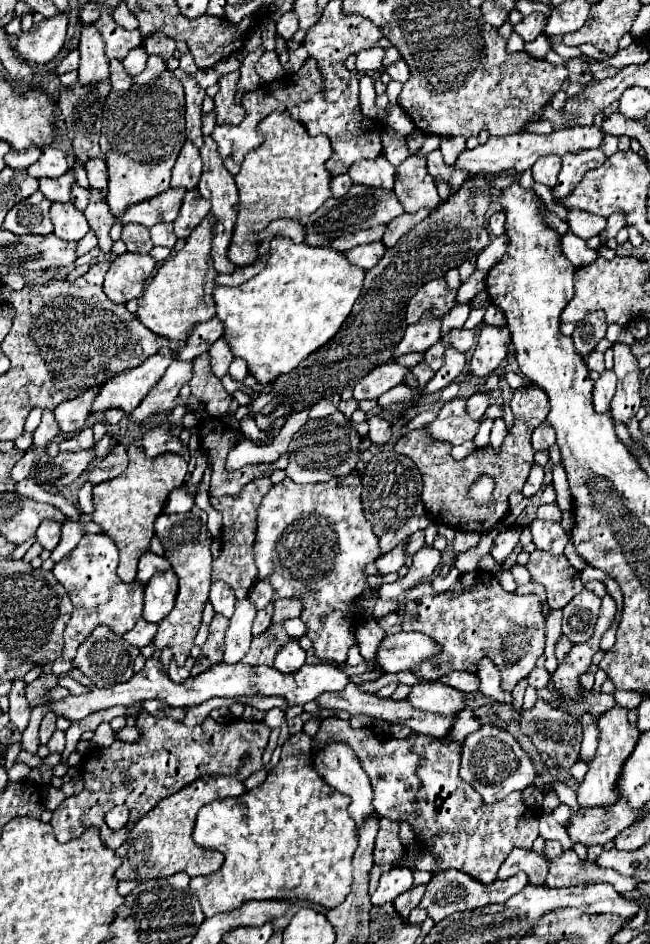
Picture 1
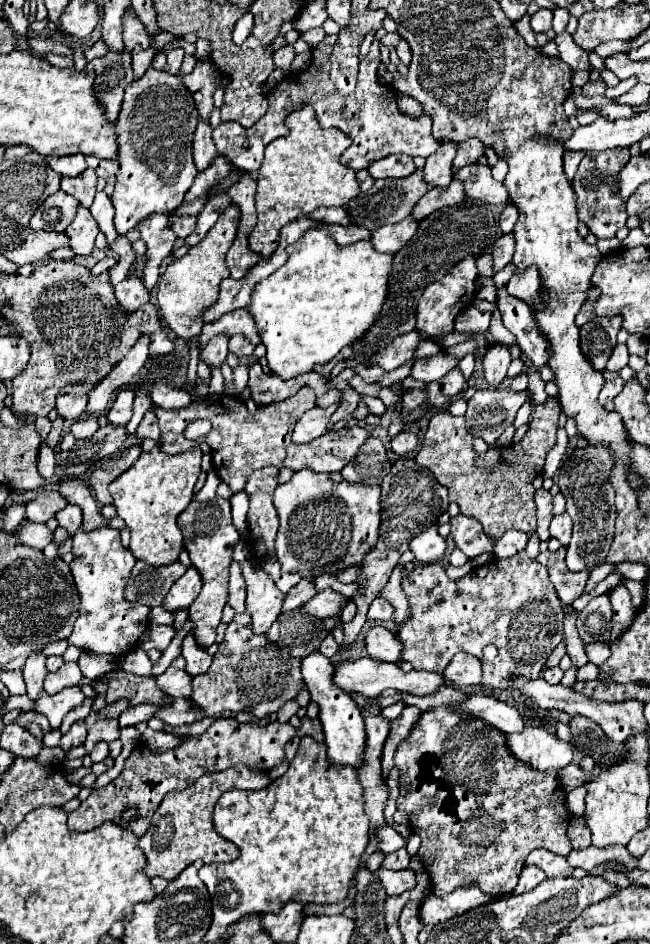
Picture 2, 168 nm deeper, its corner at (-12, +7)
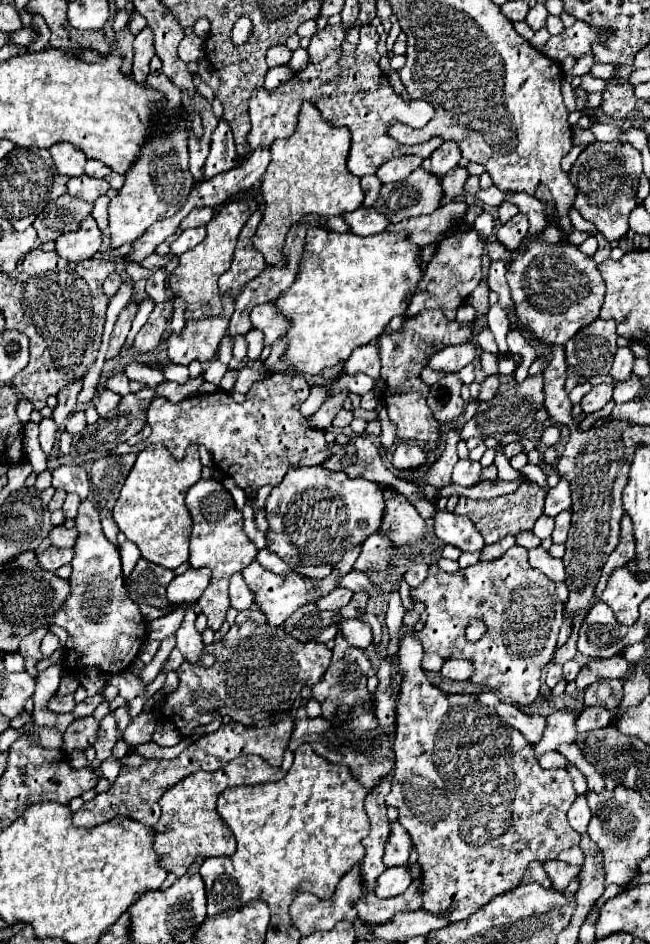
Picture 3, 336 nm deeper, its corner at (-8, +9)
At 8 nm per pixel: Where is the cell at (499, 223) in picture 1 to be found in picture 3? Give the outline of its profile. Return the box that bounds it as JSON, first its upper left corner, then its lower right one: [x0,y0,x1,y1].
[498,203,518,223]

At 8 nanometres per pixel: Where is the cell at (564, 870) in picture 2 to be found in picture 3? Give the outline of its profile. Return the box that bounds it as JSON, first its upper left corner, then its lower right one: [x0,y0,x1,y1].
[542,859,580,889]

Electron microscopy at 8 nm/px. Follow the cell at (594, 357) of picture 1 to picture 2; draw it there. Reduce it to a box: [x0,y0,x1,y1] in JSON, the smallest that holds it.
[606,345,630,371]

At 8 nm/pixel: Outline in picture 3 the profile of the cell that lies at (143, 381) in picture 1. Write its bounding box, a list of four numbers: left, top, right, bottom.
[250,303,288,345]

